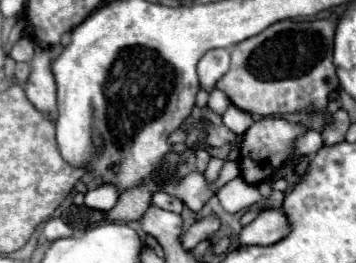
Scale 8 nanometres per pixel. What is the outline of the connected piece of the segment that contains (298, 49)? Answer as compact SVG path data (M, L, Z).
M282 20L274 26L262 30L254 38L248 38L232 48L230 70L218 80L216 88L224 90L234 106L256 116L278 116L290 112L324 112L328 96L338 88L336 70L332 64L332 38L336 22L334 20L314 20L314 22L296 22Z

